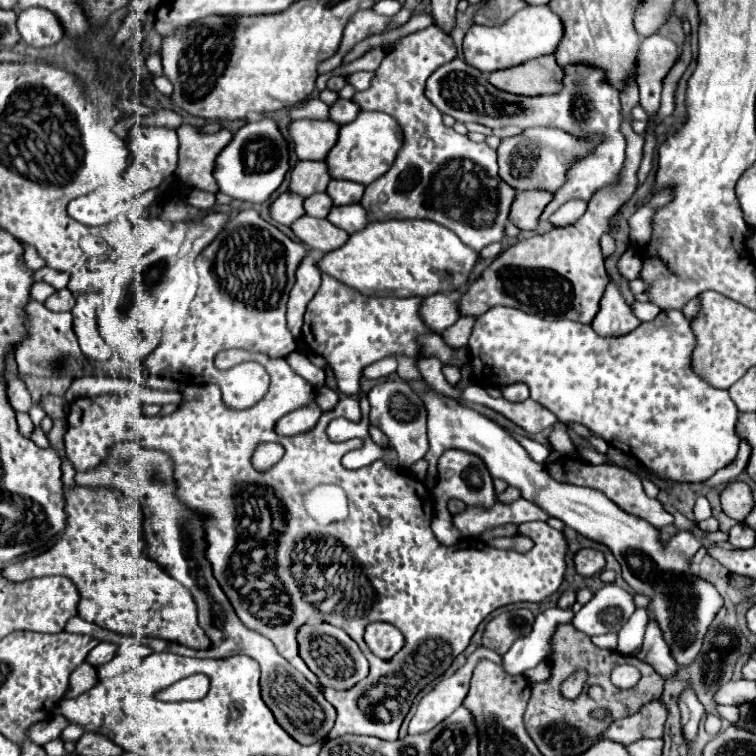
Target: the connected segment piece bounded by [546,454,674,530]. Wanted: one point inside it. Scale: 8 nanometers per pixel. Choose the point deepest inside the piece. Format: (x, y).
(625, 490)

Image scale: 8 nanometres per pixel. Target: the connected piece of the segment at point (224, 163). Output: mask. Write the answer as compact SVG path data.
M260 118L254 122L246 122L240 130L236 130L230 144L216 158L214 178L220 186L220 192L236 200L262 204L282 184L286 172L290 170L288 160L288 142L280 132L278 122L272 118Z

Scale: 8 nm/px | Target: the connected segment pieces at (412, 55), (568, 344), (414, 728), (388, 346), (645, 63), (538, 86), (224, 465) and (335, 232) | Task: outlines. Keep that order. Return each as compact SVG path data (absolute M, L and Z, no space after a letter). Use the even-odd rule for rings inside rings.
M428 26L426 30L404 36L382 60L372 86L364 92L356 92L354 102L362 110L386 112L394 116L404 130L404 146L392 168L366 186L360 204L366 208L368 220L434 220L456 232L466 246L480 252L484 246L504 238L504 226L516 190L498 176L496 152L486 142L476 144L468 136L454 132L454 128L444 126L442 112L424 96L428 76L454 58L456 46L450 34L438 26Z
M492 308L478 316L468 342L474 384L508 386L522 382L530 388L532 400L548 408L566 424L582 424L610 446L634 456L648 472L670 482L706 482L716 470L730 464L738 454L736 422L738 410L728 390L716 390L692 370L696 336L680 310L660 312L656 320L642 322L630 334L602 338L592 326L574 320L548 322L512 308Z
M478 648L472 656L468 656L466 664L456 670L450 678L444 678L440 684L436 684L436 688L432 692L428 692L418 708L414 718L410 720L410 734L422 734L432 730L436 724L440 724L444 718L448 718L466 698L468 694L468 686L470 686L470 678L472 678L472 670L476 666L476 662L482 659L492 659L494 662L501 664L502 658L488 648Z
M322 276L322 284L318 288L318 292L314 294L314 298L308 302L306 306L306 314L304 314L304 326L302 326L302 340L308 344L308 348L322 356L328 366L332 368L336 380L338 380L338 388L344 394L356 394L358 392L358 382L362 378L362 370L374 362L378 362L380 358L386 356L414 356L418 358L420 354L420 346L416 342L416 338L420 334L430 332L424 322L418 316L418 308L420 308L422 298L414 296L414 298L394 298L394 296L360 296L360 292L356 292L354 288L344 288L344 284L340 284L336 278L332 276Z
M660 34L644 38L640 48L640 106L646 110L648 116L656 114L660 108L660 92L662 92L662 78L668 74L676 60L676 44Z
M540 56L520 66L492 72L488 80L496 88L516 96L544 96L560 92L564 68L556 64L554 56Z
M224 350L224 352L220 352L220 354L216 356L216 368L218 368L218 370L228 370L228 368L232 368L232 366L236 366L236 364L242 364L242 362L266 364L266 372L270 374L270 380L272 380L268 394L266 394L256 406L252 406L252 408L248 408L248 410L230 410L230 408L226 408L224 402L222 402L222 396L220 396L220 388L218 388L216 384L188 386L188 388L184 388L184 392L182 392L182 404L180 404L172 414L166 414L166 416L146 416L146 414L142 412L142 408L140 408L140 402L134 402L132 398L128 398L128 396L124 396L124 394L100 394L100 396L96 396L96 398L80 398L80 400L74 400L74 402L70 404L68 418L66 418L66 420L68 420L68 430L66 430L66 434L64 434L66 454L68 454L68 458L72 460L72 464L74 464L76 470L90 470L90 468L98 466L98 464L104 460L106 450L110 448L110 444L112 444L112 442L120 442L120 440L140 440L140 442L142 442L144 446L148 446L148 448L156 448L156 450L162 450L162 452L170 454L172 460L174 460L174 476L176 476L176 484L178 484L178 496L184 500L186 506L200 510L200 514L206 516L206 526L208 526L208 528L206 528L206 530L208 530L208 536L206 536L206 540L208 540L208 560L212 562L212 570L214 570L216 580L218 580L220 584L226 584L226 594L228 594L230 602L234 604L234 610L236 610L238 618L244 620L244 624L246 624L250 630L256 630L258 634L270 638L270 640L274 642L276 650L278 650L296 670L300 670L310 682L312 682L312 678L316 680L316 676L310 672L310 668L308 668L308 666L304 664L304 660L298 656L298 640L296 640L298 628L300 628L310 616L320 616L320 614L322 614L318 608L314 608L314 604L308 604L308 598L310 598L310 596L314 596L312 600L326 600L326 598L330 598L330 596L338 596L338 602L336 602L334 612L326 614L326 622L330 622L332 626L342 628L354 642L358 642L358 646L366 646L366 642L364 642L362 636L364 636L364 628L366 628L370 622L398 622L398 630L404 634L406 644L402 646L402 650L400 650L399 654L396 654L392 660L380 660L380 658L376 658L376 656L366 648L364 652L366 652L366 658L368 658L368 662L370 662L370 674L368 674L368 678L364 678L364 680L358 682L356 686L352 686L352 688L348 688L348 690L342 690L342 692L332 690L332 688L322 688L322 686L316 682L316 686L322 690L322 694L326 696L326 700L328 700L328 702L336 708L336 712L338 712L338 718L336 718L336 724L334 724L330 736L366 734L366 736L376 736L376 738L382 738L382 740L398 738L398 730L400 730L400 722L402 722L400 718L398 718L396 722L374 722L374 720L366 718L366 714L358 708L358 700L360 700L360 696L364 694L364 690L366 690L368 686L376 684L382 676L388 676L390 672L400 670L402 664L404 664L404 660L410 658L412 652L416 652L416 658L410 658L410 678L412 678L410 684L422 684L424 680L426 680L426 684L428 684L428 682L432 682L434 678L438 678L438 674L444 674L444 672L448 670L448 666L454 662L454 658L456 658L460 652L466 650L466 646L470 644L470 638L474 636L478 624L480 624L488 614L492 614L496 608L508 606L508 604L516 604L516 602L542 602L544 598L552 596L552 594L560 588L560 584L562 584L562 580L564 580L568 542L566 542L566 538L564 538L562 532L550 528L546 522L524 522L524 524L518 526L518 534L520 534L520 536L528 536L528 538L534 542L534 548L528 550L528 552L490 548L490 546L482 544L480 538L474 538L474 540L472 540L472 538L462 538L456 546L444 546L444 544L440 544L440 542L436 540L432 528L430 528L432 510L434 510L434 506L432 506L432 494L428 492L428 488L426 488L422 482L418 482L418 480L414 480L414 478L406 478L406 476L404 476L402 472L398 472L398 470L386 468L382 460L376 460L374 464L370 464L370 466L366 466L366 468L360 468L360 470L346 470L346 468L340 464L342 456L344 456L348 450L360 448L364 442L362 442L362 438L352 438L352 440L346 440L346 442L332 442L332 440L326 436L326 426L328 426L328 422L330 422L332 418L338 418L338 416L344 416L344 418L348 418L348 420L352 420L352 422L360 422L362 412L360 412L360 404L358 404L356 398L352 398L352 396L340 398L340 412L324 412L324 414L320 416L316 428L312 428L312 432L296 434L296 436L280 436L280 434L276 434L276 430L274 430L276 422L278 422L284 414L296 410L296 408L300 408L300 406L306 406L310 400L314 400L314 388L312 388L304 378L300 378L296 372L292 372L292 368L288 366L288 362L286 362L284 358L270 358L270 356L266 356L266 354L254 354L254 352L246 352L246 350ZM262 442L280 442L280 444L284 444L284 448L286 448L286 452L284 452L284 456L280 458L280 462L276 462L272 468L268 468L268 470L264 470L264 472L256 470L256 468L252 466L252 462L250 462L250 458L252 458L256 446L262 444ZM312 484L324 484L326 487L330 486L332 490L344 490L332 491L330 498L330 490L323 487L319 488L318 492L315 492L316 495L313 495L315 496L313 502L315 500L315 506L317 507L315 507L313 503L313 508L310 508L310 516L315 519L318 524L328 526L318 526L318 524L308 516L308 512L304 512L304 504L300 504L304 492L308 492L308 488L312 488Z
M308 214L302 216L300 220L296 220L292 224L292 230L304 244L308 244L312 250L320 250L320 252L336 250L348 240L348 234L342 228L336 228L332 222L312 218Z

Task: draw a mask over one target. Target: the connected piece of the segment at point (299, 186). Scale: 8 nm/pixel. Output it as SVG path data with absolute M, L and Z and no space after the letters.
M300 160L296 168L292 170L290 190L294 194L300 194L302 198L308 198L314 192L324 192L330 182L330 174L324 162L310 162Z

